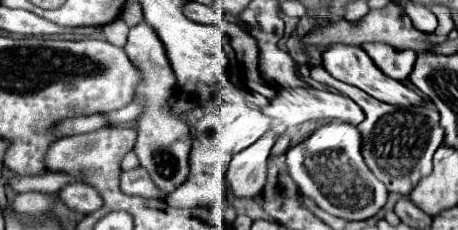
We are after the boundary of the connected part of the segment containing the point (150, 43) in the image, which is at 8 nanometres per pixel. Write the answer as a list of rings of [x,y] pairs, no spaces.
[[[143,22],[131,28],[129,40],[125,44],[125,52],[141,72],[141,82],[137,84],[135,96],[143,100],[143,112],[137,118],[137,142],[133,152],[137,154],[141,166],[149,172],[151,180],[169,194],[187,178],[189,174],[187,158],[191,150],[189,126],[175,112],[171,112],[169,106],[169,100],[175,90],[175,74],[167,62],[161,40],[155,36],[153,28]]]

